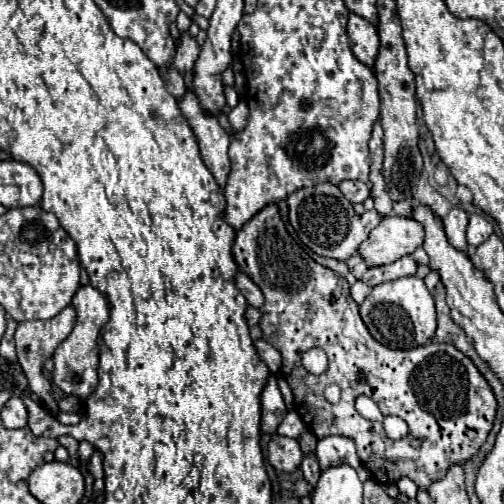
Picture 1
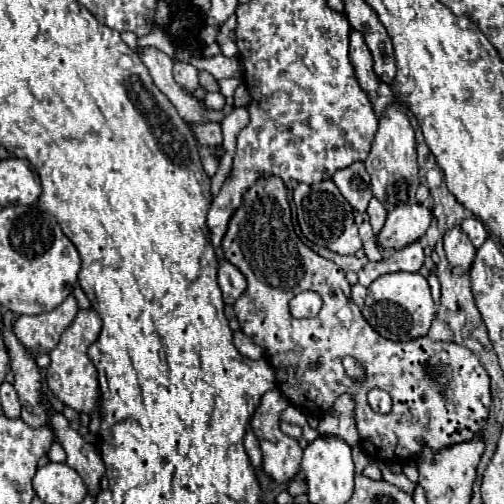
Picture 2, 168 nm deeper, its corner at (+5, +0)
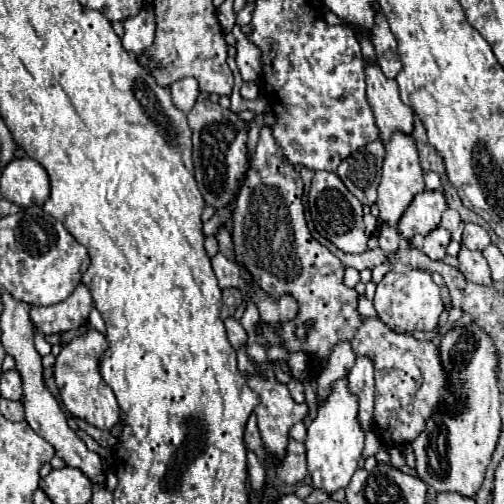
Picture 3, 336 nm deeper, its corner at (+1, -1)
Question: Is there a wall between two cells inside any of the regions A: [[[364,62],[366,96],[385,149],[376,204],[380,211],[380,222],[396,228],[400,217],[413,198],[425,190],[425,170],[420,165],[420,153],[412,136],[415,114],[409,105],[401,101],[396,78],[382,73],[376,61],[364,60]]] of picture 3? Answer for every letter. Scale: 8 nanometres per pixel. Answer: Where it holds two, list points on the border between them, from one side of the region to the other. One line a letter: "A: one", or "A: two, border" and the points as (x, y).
A: two, border (411, 134), (397, 130), (384, 142)

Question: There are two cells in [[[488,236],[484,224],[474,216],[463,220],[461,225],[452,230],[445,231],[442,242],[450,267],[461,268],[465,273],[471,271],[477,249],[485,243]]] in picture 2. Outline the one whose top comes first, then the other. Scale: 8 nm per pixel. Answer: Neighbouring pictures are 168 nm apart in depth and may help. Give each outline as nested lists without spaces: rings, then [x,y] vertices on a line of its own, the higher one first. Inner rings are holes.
[[[474,216],[463,220],[460,228],[461,231],[467,234],[468,240],[472,242],[473,246],[475,246],[475,249],[481,247],[489,236],[488,230],[485,229],[484,224]]]
[[[460,225],[445,231],[442,242],[450,267],[461,268],[465,273],[471,271],[477,249],[468,240],[467,234],[461,231]]]

